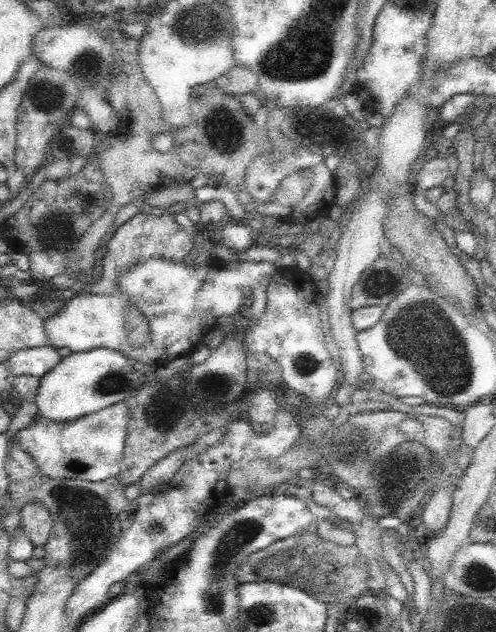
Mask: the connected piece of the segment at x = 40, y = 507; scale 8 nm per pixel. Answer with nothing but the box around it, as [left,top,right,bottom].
[21,502,53,547]

